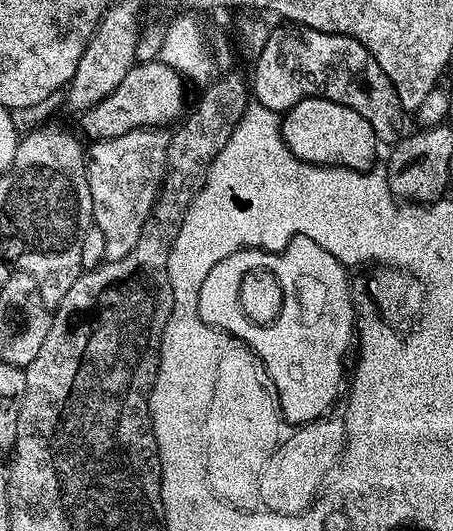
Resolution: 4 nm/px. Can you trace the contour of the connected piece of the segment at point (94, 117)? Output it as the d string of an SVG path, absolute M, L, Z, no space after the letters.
M160 59L136 62L129 74L121 78L121 86L117 86L113 94L109 94L82 113L83 128L88 136L86 139L91 142L108 140L121 134L129 134L138 128L159 130L167 126L163 124L174 125L185 112L183 84L185 85L184 77L167 64L163 64Z

